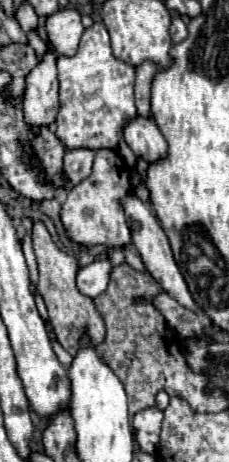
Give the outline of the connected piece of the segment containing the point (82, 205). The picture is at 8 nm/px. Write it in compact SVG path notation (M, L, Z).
M98 150L94 158L94 168L88 178L84 178L78 186L74 186L62 208L60 208L60 220L66 228L66 234L72 242L94 248L94 246L106 246L106 248L126 248L132 244L130 228L126 224L122 200L132 194L132 182L130 182L130 168L122 160L122 156L114 150Z

